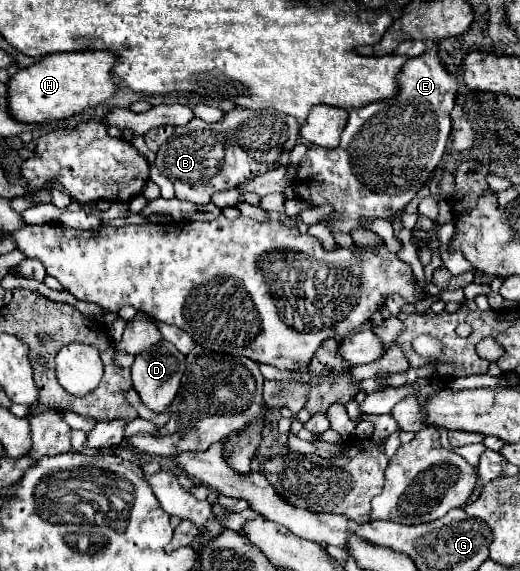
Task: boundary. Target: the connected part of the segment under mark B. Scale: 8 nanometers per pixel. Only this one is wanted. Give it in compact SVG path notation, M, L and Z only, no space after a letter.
M232 110L216 124L200 118L176 128L172 138L156 152L154 166L174 184L176 198L208 204L216 192L238 188L248 178L288 164L288 154L298 142L296 118L276 110Z

